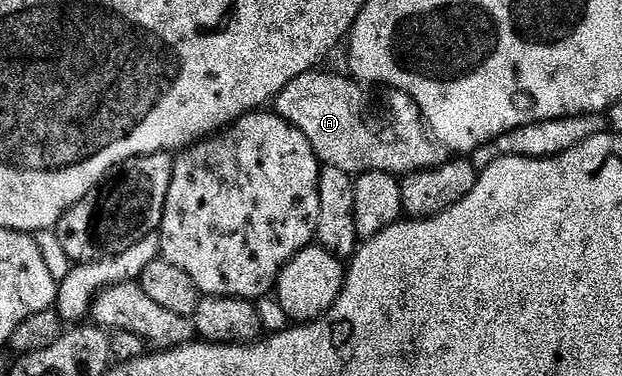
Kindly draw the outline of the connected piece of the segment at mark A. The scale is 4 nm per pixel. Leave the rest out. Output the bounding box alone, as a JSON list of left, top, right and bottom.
[272,68,449,176]

